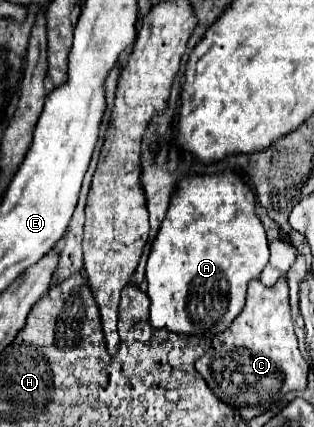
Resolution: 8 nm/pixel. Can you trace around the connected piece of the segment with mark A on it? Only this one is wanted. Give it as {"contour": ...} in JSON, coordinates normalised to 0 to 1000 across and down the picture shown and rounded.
{"contour":[[[717,400],[704,410],[646,410],[646,415],[596,415],[596,419],[583,419],[570,429],[551,466],[545,466],[545,480],[538,480],[532,508],[525,508],[513,536],[506,536],[506,550],[494,555],[494,564],[481,574],[481,593],[475,593],[468,625],[462,625],[468,696],[481,705],[481,714],[475,714],[475,756],[481,756],[481,766],[532,770],[532,775],[551,775],[551,780],[570,780],[570,785],[685,789],[691,780],[710,780],[736,761],[736,752],[774,728],[787,667],[793,667],[793,658],[825,649],[825,639],[838,635],[850,611],[857,611],[857,574],[850,574],[850,560],[844,560],[844,536],[838,536],[825,508],[812,504],[812,457],[806,457],[799,438],[761,410],[748,410],[736,400]]]}

